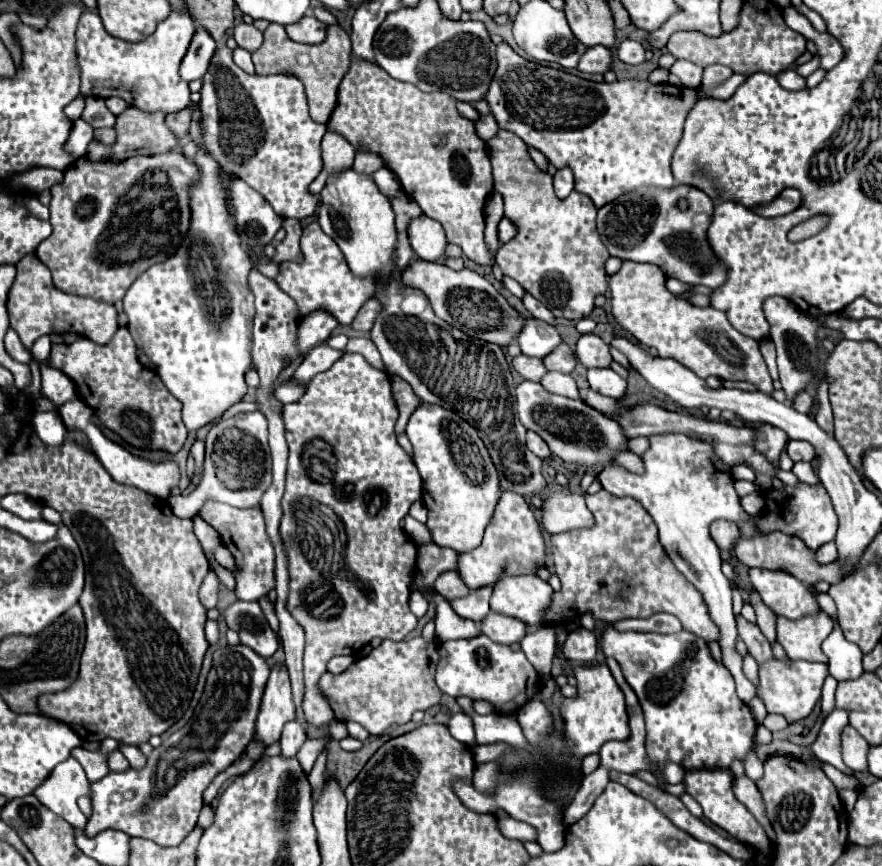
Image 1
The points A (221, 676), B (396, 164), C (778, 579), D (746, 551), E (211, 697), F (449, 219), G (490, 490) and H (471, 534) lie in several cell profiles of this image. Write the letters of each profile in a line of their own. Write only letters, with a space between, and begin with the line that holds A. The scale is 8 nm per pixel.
A E
B F
C
D
G H

